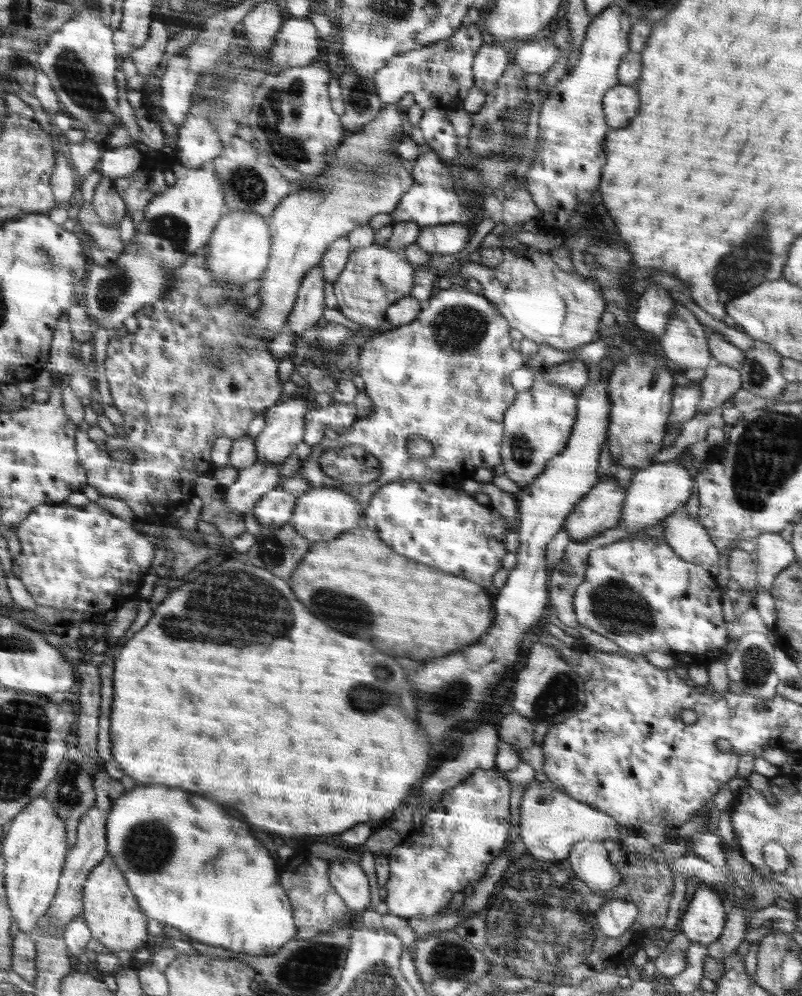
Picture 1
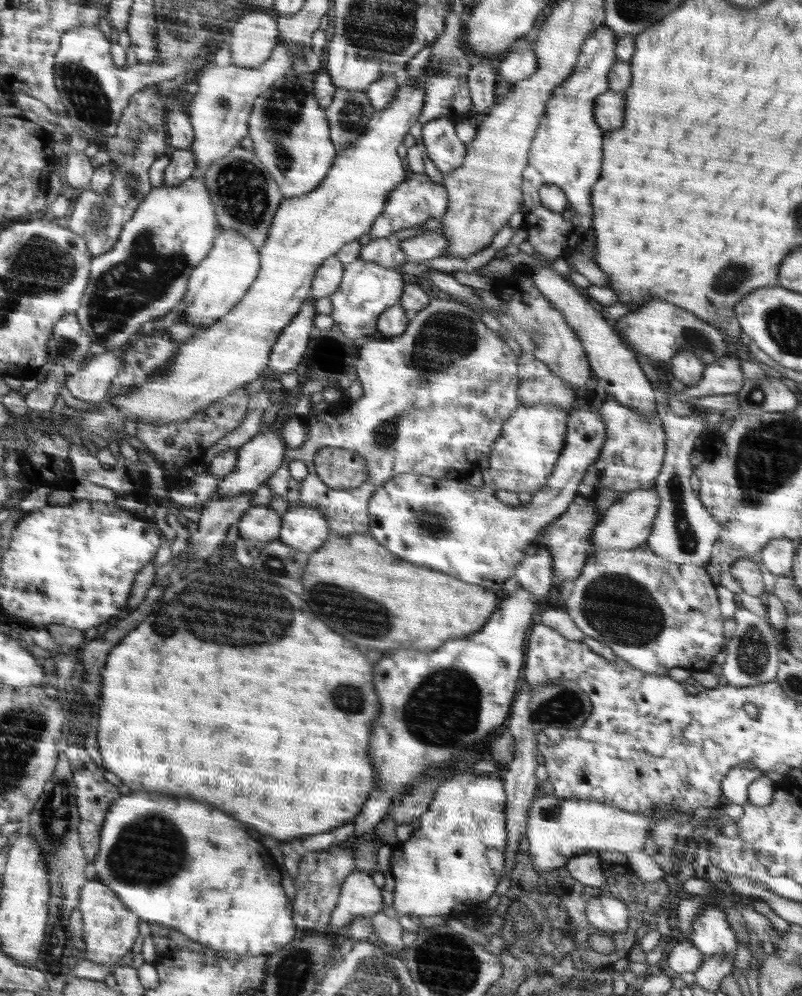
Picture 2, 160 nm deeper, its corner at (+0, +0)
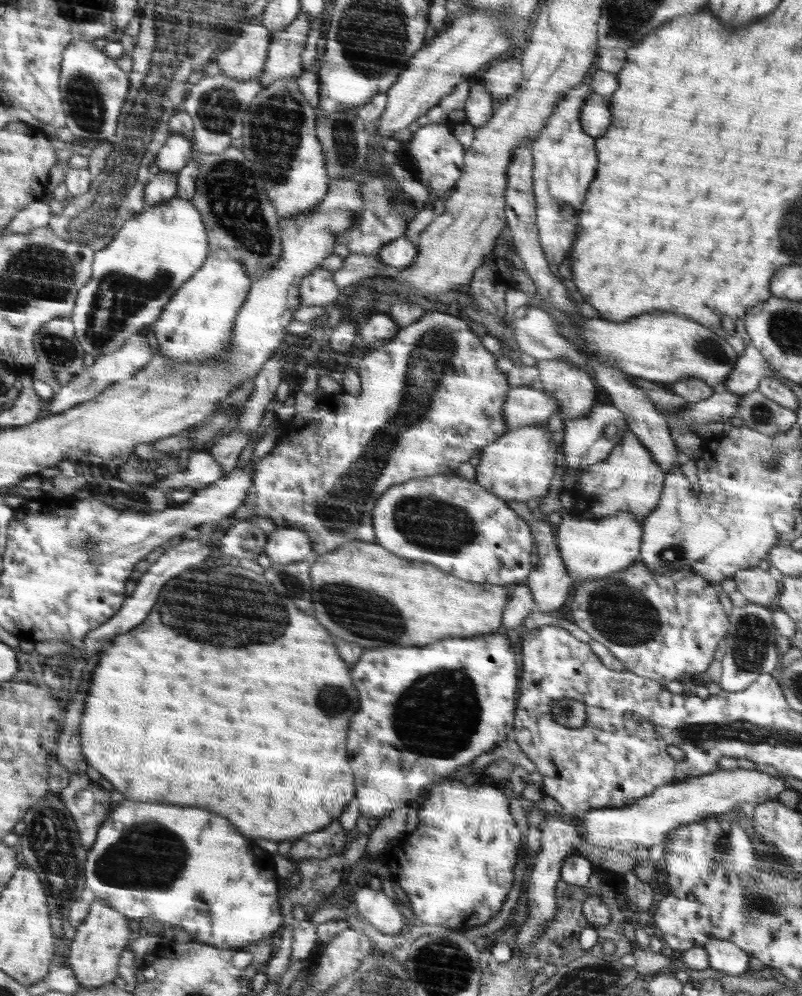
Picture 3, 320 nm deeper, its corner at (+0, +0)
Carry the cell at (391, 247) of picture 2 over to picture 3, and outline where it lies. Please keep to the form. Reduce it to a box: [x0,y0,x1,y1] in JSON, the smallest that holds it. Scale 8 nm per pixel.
[334,252,386,291]

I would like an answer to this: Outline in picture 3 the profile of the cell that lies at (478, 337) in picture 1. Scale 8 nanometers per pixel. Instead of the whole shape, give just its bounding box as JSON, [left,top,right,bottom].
[243,310,509,554]

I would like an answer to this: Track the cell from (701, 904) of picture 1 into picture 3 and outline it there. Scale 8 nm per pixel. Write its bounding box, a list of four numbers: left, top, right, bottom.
[704,938,749,976]

